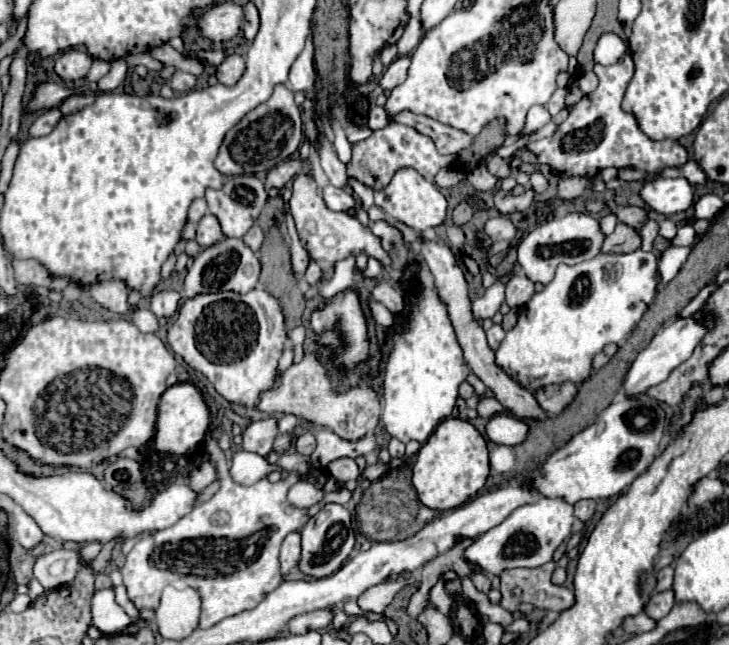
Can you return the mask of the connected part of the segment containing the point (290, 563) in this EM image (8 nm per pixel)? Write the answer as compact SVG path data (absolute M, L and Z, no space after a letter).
M291 533L285 537L281 545L281 573L289 575L291 569L297 567L297 561L301 559L300 533Z

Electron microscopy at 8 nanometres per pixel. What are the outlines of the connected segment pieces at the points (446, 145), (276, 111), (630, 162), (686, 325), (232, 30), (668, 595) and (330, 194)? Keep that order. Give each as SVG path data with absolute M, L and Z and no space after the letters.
M403 111L395 117L395 121L403 123L403 125L411 125L415 127L419 133L431 137L437 145L437 151L443 155L451 155L451 153L459 153L461 149L471 145L471 137L459 129L453 129L449 125L443 125L439 121L433 121L425 115L415 115L409 111Z
M277 85L273 95L249 111L227 135L215 159L215 167L221 175L255 175L269 171L271 167L287 161L303 143L301 111L293 101L293 91L285 85Z
M625 55L615 65L603 67L595 65L593 71L599 77L599 85L595 91L585 95L569 113L567 121L557 127L551 137L541 141L533 141L527 147L537 155L539 163L551 165L559 173L567 173L567 177L593 177L595 173L607 167L633 167L645 173L659 171L663 167L679 167L687 161L687 151L671 139L653 141L639 127L631 113L621 109L621 99L627 89L627 83L633 77L631 55Z
M691 317L689 319L675 319L675 321L667 323L663 329L659 329L655 333L655 337L651 339L651 343L631 363L631 367L625 375L625 381L623 381L625 395L633 397L633 395L647 393L651 387L665 381L677 365L681 365L685 359L689 359L689 355L693 353L693 349L697 347L697 343L703 339L705 333L707 333L707 329L701 323L693 321Z
M231 1L217 3L197 17L197 27L201 37L213 43L223 43L233 39L239 33L241 23L243 23L243 7Z
M673 591L653 593L653 595L649 597L649 601L645 603L645 613L647 613L651 619L659 621L661 617L665 617L665 615L671 611L671 607L673 607L673 605L675 605Z
M333 185L323 187L323 199L331 211L347 211L355 205L355 197L347 189L337 189Z

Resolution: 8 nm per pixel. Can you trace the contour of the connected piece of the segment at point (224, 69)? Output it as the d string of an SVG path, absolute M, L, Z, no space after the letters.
M233 53L233 55L227 55L225 61L217 67L215 77L223 85L235 85L243 73L245 73L245 59L241 55Z

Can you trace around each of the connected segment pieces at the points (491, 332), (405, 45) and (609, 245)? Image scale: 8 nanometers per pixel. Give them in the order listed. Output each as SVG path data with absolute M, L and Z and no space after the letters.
M493 325L491 329L487 329L487 341L489 341L491 349L497 349L499 343L503 341L503 337L505 337L505 331L501 329L501 325Z
M415 17L415 19L409 19L409 23L405 25L405 33L403 37L397 41L397 47L399 47L399 55L411 55L413 49L419 45L423 37L423 29L421 29L421 21Z
M617 223L615 231L605 237L603 243L603 253L633 253L641 247L641 235L637 229L625 225L625 223Z

